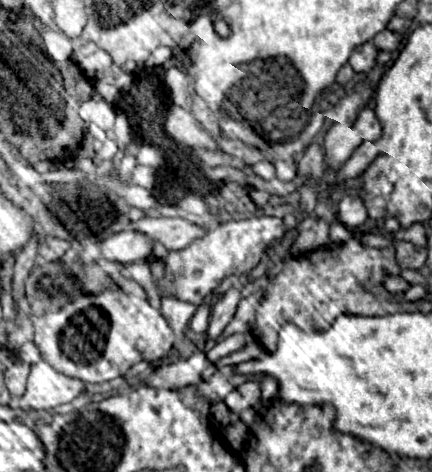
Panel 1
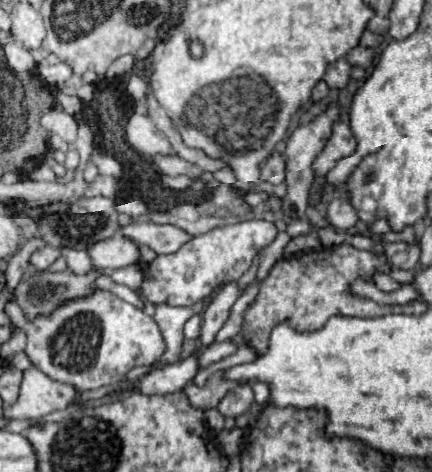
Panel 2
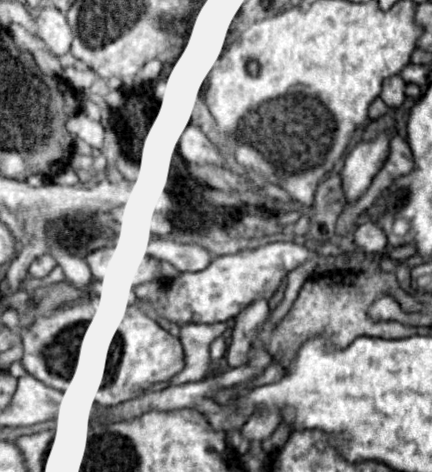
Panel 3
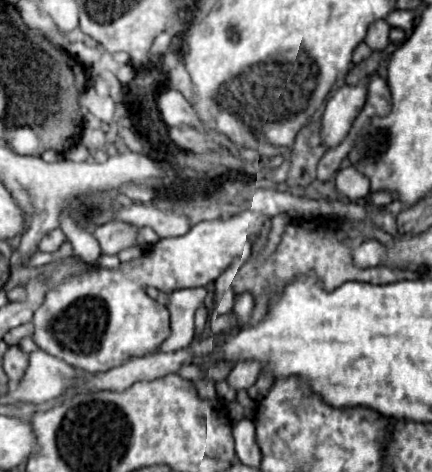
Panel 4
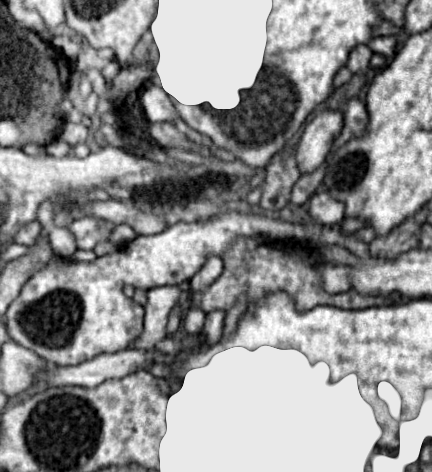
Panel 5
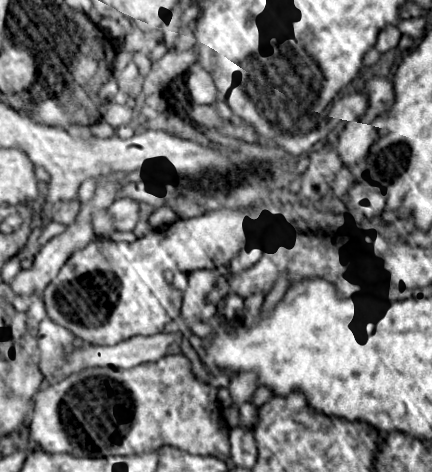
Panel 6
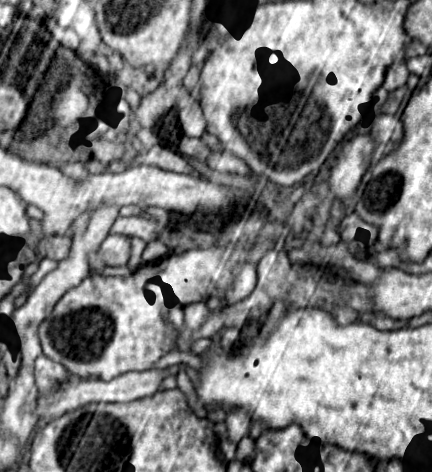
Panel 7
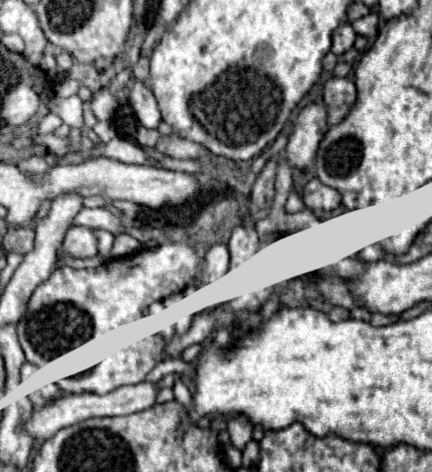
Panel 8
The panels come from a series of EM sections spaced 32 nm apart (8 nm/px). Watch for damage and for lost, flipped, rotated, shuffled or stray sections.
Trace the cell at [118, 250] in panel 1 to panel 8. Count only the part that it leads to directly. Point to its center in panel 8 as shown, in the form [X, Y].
[81, 241]

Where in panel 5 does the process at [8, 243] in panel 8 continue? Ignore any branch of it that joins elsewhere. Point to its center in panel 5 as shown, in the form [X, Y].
[26, 235]

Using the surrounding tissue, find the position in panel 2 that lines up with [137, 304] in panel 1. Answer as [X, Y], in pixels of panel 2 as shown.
[129, 310]

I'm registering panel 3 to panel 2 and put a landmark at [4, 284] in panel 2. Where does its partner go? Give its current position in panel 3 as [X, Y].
[3, 292]

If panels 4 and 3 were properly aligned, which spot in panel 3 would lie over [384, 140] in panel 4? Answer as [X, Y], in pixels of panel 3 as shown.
[404, 197]

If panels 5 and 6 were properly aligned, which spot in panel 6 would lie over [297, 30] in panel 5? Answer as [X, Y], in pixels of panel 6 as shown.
[327, 9]

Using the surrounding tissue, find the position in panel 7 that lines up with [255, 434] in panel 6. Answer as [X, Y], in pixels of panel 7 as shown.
[253, 466]

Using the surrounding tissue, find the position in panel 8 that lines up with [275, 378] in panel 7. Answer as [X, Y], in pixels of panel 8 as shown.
[272, 379]

